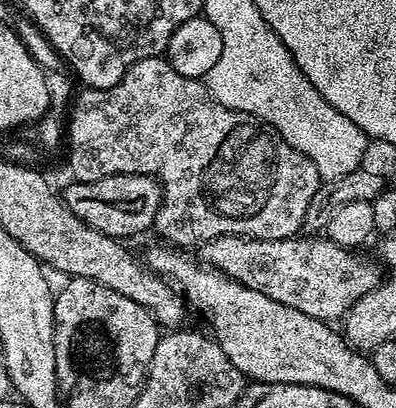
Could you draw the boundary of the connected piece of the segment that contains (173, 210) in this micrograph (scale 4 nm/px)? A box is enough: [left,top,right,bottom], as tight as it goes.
[66,56,322,251]

